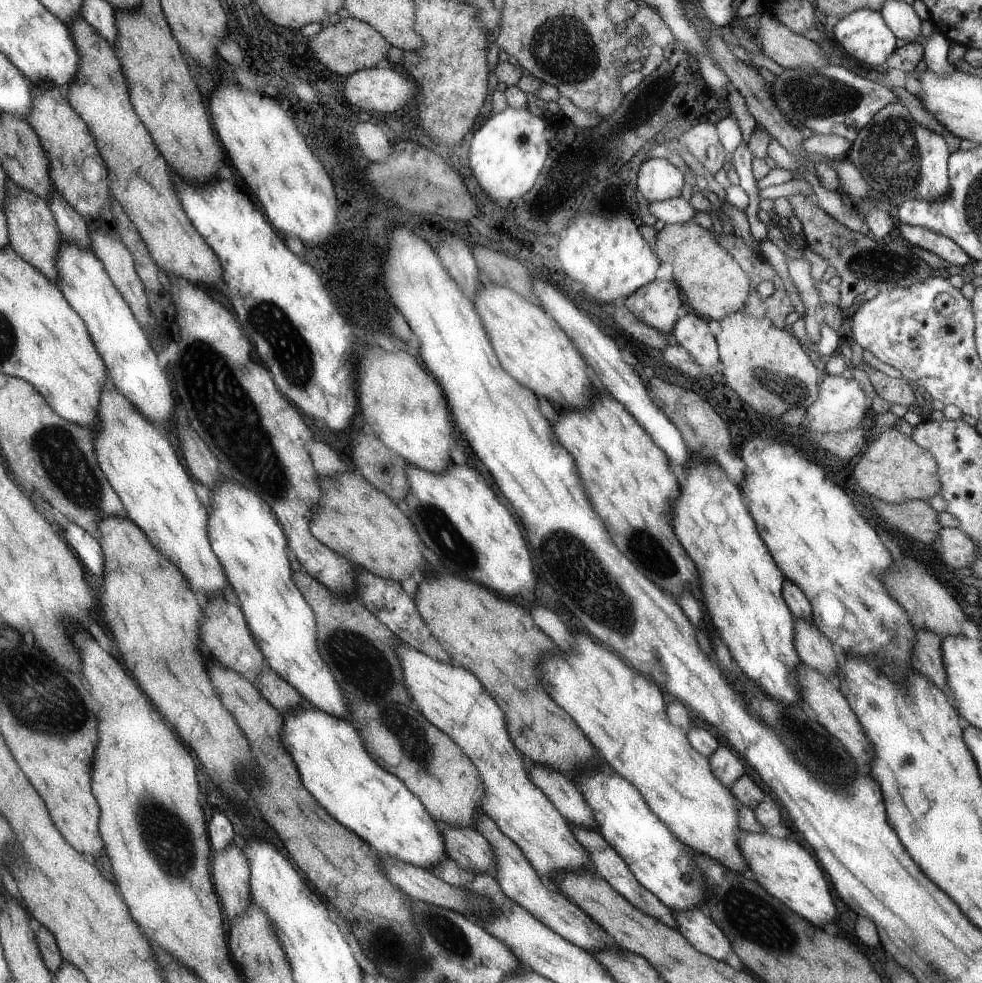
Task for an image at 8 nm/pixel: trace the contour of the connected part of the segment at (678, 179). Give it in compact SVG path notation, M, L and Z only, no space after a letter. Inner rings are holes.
M665 158L647 159L640 170L642 196L651 202L680 197L684 174Z

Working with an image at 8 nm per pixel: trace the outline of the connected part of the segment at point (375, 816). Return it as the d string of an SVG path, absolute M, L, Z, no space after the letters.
M302 705L290 709L284 720L284 746L291 754L305 785L316 799L346 828L357 833L363 841L368 842L380 854L386 855L420 868L431 870L448 859L444 834L442 834L436 819L410 789L393 773L374 760L367 752L365 744L350 719L341 719L312 707Z

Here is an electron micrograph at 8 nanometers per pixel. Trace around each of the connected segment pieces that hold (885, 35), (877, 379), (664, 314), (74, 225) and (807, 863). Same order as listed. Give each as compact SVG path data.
M858 9L846 18L839 19L839 22L830 28L834 34L834 43L850 59L862 66L880 66L896 50L896 34L889 26L880 12L868 9Z
M869 364L860 366L866 376L870 379L874 392L883 398L886 402L893 404L902 404L910 408L914 406L916 402L916 396L914 395L914 387L910 382L904 379L895 379L889 377L882 371L878 371Z
M653 280L620 302L642 322L671 334L679 322L678 308L682 306L678 287L673 280Z
M57 190L53 192L47 203L60 229L61 238L64 241L80 243L91 250L90 228L85 217L77 209L72 208L69 201Z
M742 831L738 846L748 862L747 871L750 878L766 886L770 892L774 892L778 900L786 900L786 904L790 904L790 908L794 908L798 916L806 916L806 920L818 924L820 928L836 918L836 906L830 894L828 880L820 870L818 862L798 842L768 836L766 831L763 833Z

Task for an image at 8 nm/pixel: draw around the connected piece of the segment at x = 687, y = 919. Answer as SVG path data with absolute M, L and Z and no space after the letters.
M698 907L686 911L670 910L676 918L678 932L681 932L698 952L719 961L726 961L728 955L732 954L731 942L704 910Z

